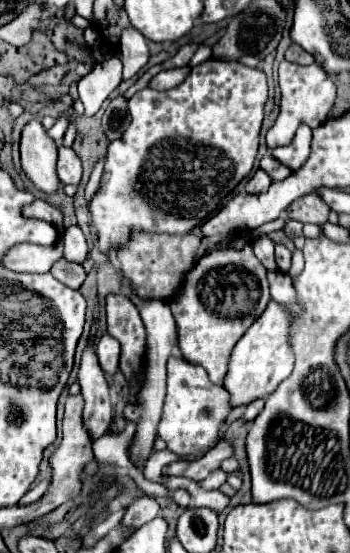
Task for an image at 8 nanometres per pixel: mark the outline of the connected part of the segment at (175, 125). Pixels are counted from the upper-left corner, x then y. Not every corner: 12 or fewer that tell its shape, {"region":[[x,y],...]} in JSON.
{"region":[[262,69],[128,99],[88,205],[100,251],[186,235],[252,171]]}

